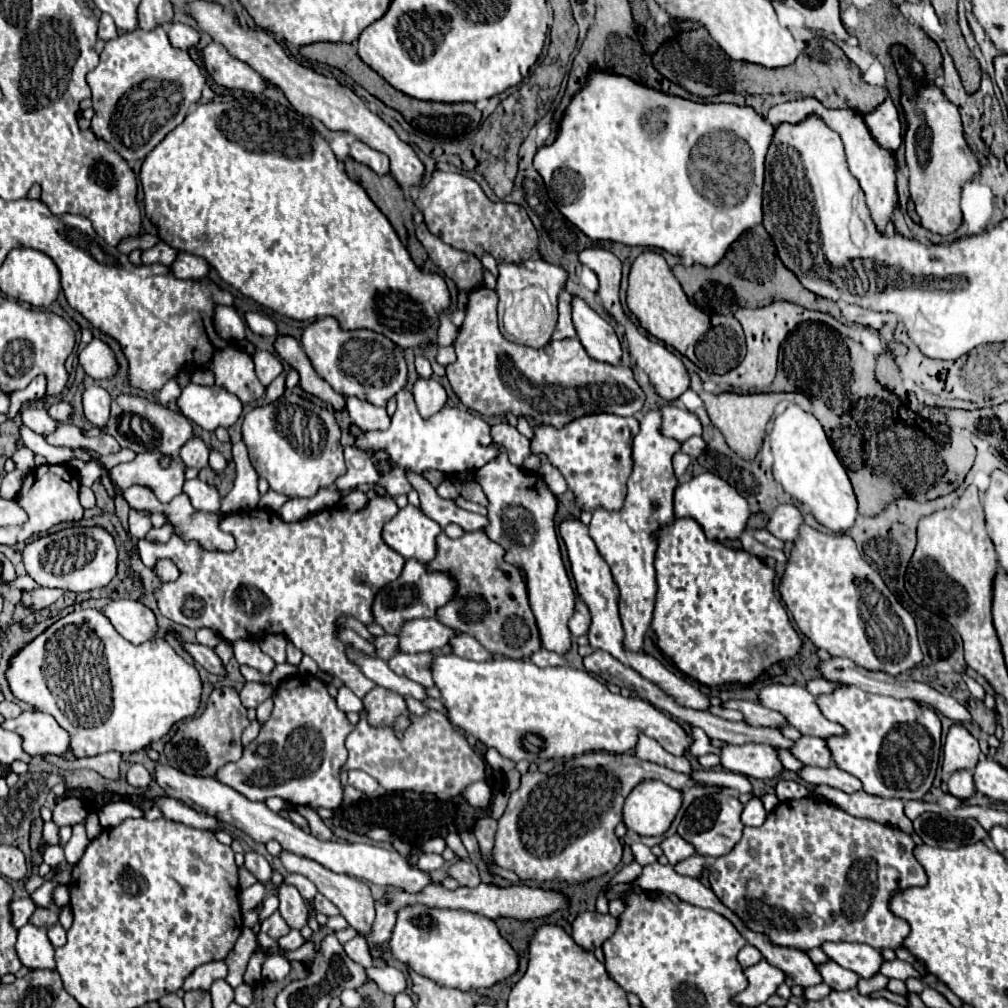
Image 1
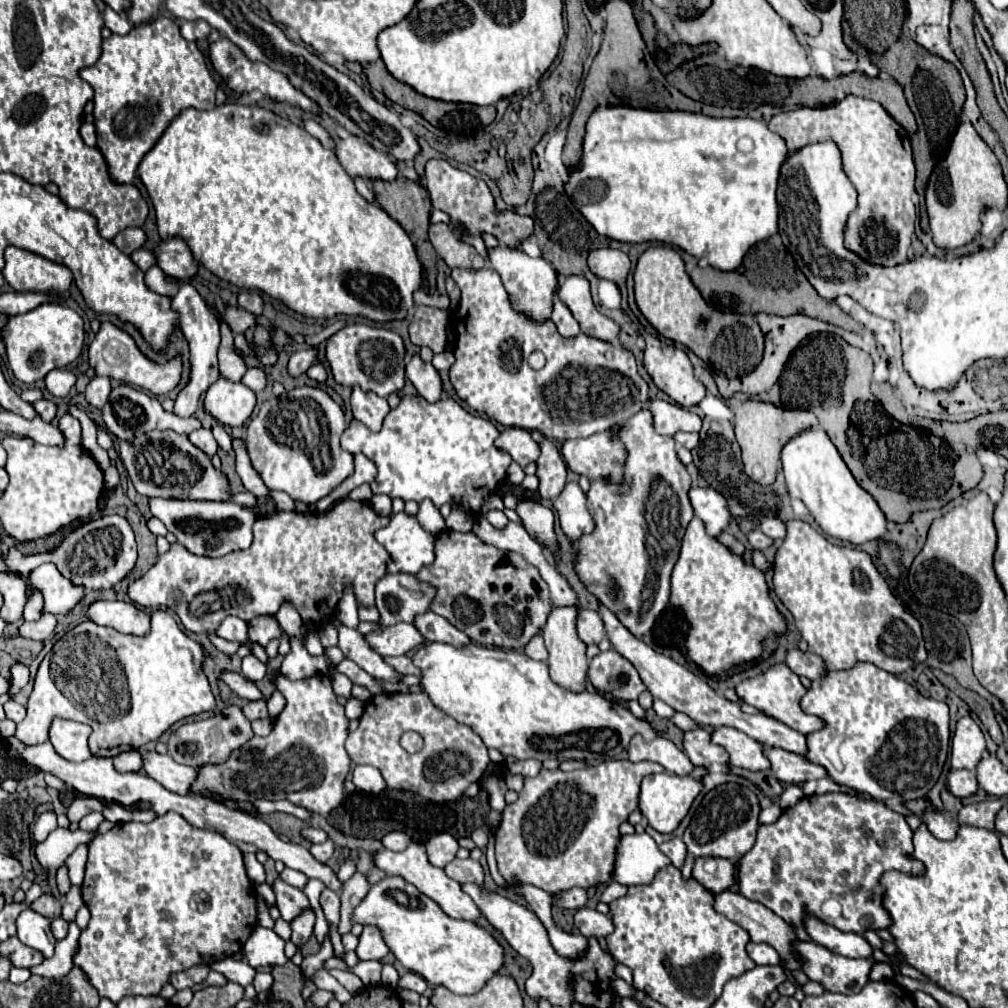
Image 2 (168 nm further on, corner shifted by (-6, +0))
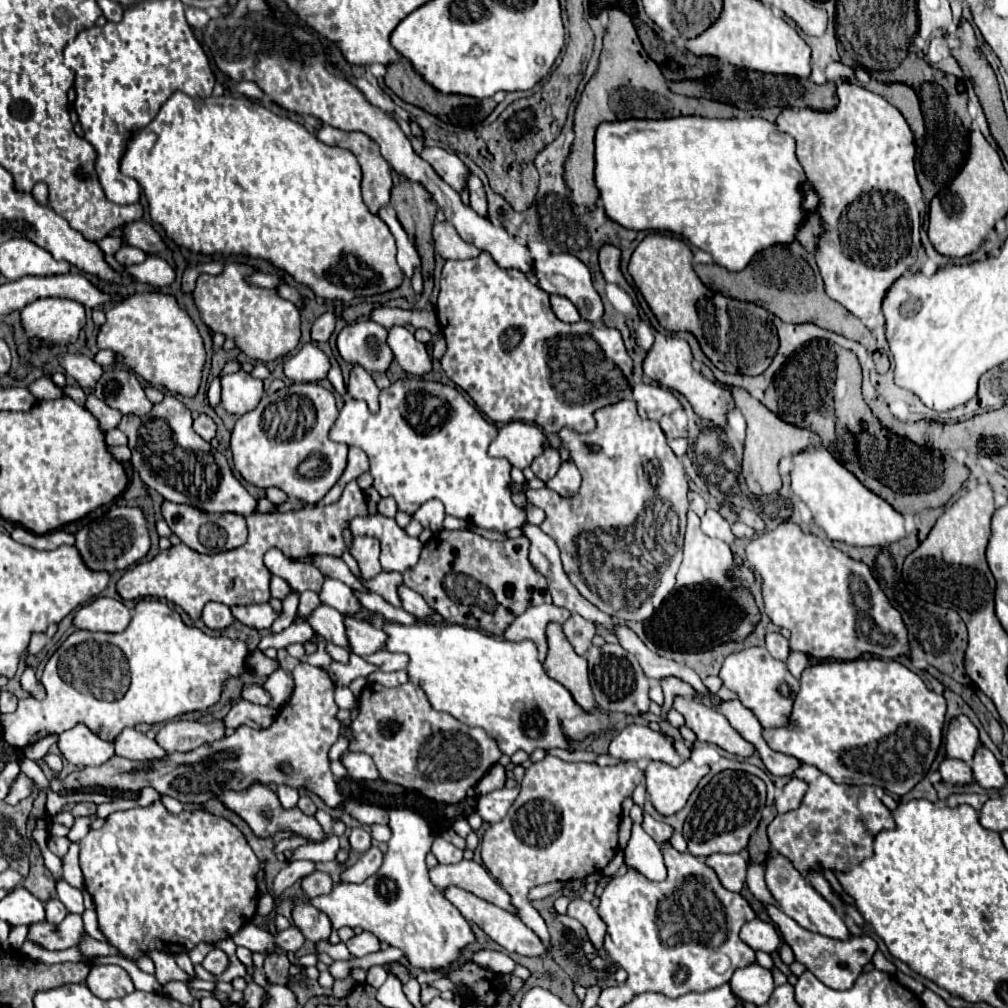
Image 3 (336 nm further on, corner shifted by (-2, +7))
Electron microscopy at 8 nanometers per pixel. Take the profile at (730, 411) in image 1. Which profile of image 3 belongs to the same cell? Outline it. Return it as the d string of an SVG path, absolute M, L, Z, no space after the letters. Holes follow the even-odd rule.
M743 391L735 393L735 405L741 409L745 421L747 421L747 437L745 437L745 451L743 451L743 477L747 481L747 487L753 495L769 495L779 491L781 487L781 475L777 471L777 465L781 457L791 457L793 453L801 451L801 447L817 445L819 437L811 427L797 427L783 419L779 419L773 411L769 411L763 403L749 397Z

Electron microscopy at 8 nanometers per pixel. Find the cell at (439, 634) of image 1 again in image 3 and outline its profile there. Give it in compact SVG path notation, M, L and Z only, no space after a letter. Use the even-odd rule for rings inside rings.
M347 617L345 627L347 627L347 637L349 637L349 643L351 643L351 651L361 655L361 657L367 657L367 655L379 651L387 641L385 631L373 627L365 619Z

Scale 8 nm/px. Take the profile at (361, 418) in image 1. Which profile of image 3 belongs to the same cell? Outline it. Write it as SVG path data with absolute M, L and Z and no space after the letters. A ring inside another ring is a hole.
M355 365L351 369L349 383L347 383L347 393L353 399L365 401L371 413L377 413L379 411L379 387L375 385L371 373L367 373L363 367Z

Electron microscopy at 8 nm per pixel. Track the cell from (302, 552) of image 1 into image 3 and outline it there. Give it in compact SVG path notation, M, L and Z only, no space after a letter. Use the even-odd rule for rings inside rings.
M353 481L345 487L341 499L329 507L311 507L297 513L253 513L247 517L249 523L249 539L245 545L213 553L201 555L191 547L179 543L167 551L161 551L147 563L137 563L133 569L125 571L117 581L117 593L123 599L141 599L141 597L157 597L167 599L179 605L193 621L201 617L201 611L207 603L225 603L229 607L249 605L249 603L267 603L269 601L269 581L271 571L263 563L263 555L277 547L287 557L307 557L307 555L331 555L343 557L349 551L361 569L363 579L373 579L379 571L379 541L375 537L353 537L351 547L345 545L343 531L349 529L349 521L353 517L369 515L365 493Z

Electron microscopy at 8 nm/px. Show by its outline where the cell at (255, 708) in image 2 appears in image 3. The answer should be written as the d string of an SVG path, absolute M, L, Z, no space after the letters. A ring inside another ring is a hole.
M245 699L237 701L231 711L227 713L225 717L225 725L227 727L241 727L241 725L249 725L253 729L265 729L273 723L277 711L271 709L271 707L265 707L265 705L255 705L255 703L249 703Z

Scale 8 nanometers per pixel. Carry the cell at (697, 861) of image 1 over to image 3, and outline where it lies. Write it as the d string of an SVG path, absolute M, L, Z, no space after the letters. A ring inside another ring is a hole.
M715 853L715 855L705 857L705 863L717 873L725 889L735 891L735 893L741 891L745 883L745 867L747 867L747 861L741 853L733 853L733 855Z

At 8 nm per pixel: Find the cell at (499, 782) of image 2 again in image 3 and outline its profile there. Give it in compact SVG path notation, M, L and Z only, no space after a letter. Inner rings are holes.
M495 763L495 765L485 773L485 777L475 785L475 793L477 793L477 795L487 795L487 793L491 793L491 791L495 791L495 789L503 789L503 787L505 787L505 779L507 779L505 767L503 767L501 763Z

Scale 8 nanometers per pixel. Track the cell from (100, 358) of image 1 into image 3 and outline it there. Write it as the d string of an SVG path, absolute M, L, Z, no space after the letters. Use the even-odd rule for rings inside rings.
M139 293L117 303L105 315L107 321L99 327L97 347L115 353L115 367L131 367L135 375L153 387L161 385L185 397L193 397L197 393L205 363L205 347L197 327L177 305L175 297Z

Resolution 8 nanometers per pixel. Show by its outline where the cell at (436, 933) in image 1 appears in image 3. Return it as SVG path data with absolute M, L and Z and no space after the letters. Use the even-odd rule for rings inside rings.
M397 809L389 815L393 837L381 869L359 885L339 883L329 895L309 899L331 921L329 941L340 942L339 927L361 927L371 931L381 943L397 947L405 953L407 961L423 971L443 971L457 963L461 951L475 941L469 921L443 897L431 883L425 867L425 855L431 851L433 833L429 823L409 809Z

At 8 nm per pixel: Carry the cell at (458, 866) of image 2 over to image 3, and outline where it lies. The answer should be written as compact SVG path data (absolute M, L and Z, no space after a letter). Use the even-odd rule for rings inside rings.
M437 837L435 841L433 841L433 855L439 859L439 863L443 863L443 865L451 865L451 863L459 863L459 861L463 861L463 851L461 849L457 849L455 845L451 845L447 839L443 839L443 837Z

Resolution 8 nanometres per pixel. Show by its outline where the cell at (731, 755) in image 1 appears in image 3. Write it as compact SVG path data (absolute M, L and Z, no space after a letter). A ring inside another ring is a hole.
M675 699L673 707L685 717L685 725L689 729L693 729L693 733L697 735L699 741L707 741L713 743L733 755L739 757L751 757L755 755L755 747L745 741L725 719L725 715L721 715L719 711L711 709L705 703L693 703L693 699Z

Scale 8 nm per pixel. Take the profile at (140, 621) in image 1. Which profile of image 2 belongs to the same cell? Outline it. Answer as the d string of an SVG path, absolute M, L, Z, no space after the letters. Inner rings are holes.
M99 600L89 606L87 618L99 626L117 628L123 634L145 636L149 632L149 614L137 610L131 602ZM119 604L123 604L123 608L119 608Z

